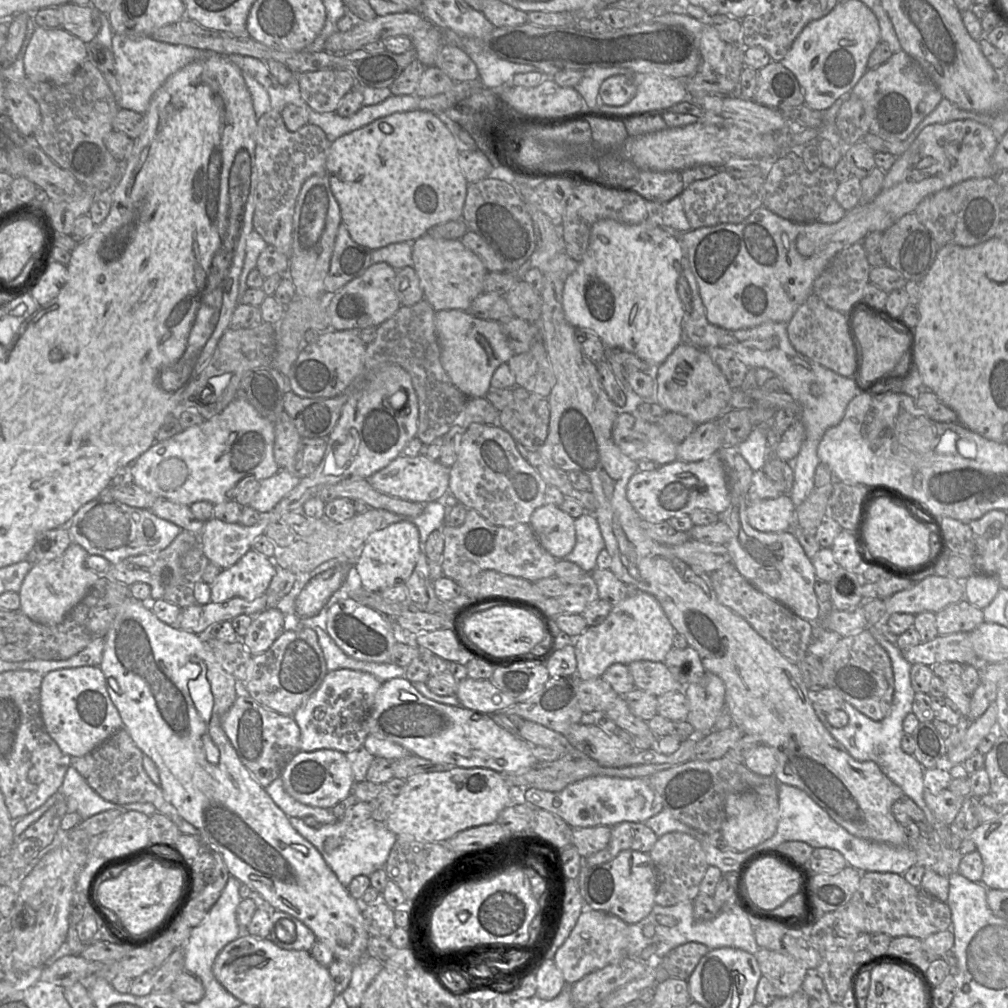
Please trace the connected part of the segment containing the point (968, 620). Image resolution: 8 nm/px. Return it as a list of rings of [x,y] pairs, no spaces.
[[[966,599],[936,613],[936,627],[939,635],[971,633],[982,623],[984,623],[983,610],[973,606]]]

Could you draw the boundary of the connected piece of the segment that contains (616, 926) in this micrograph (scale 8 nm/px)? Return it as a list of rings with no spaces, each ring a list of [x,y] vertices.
[[[585,908],[567,939],[556,951],[553,960],[562,972],[565,982],[574,984],[589,973],[628,957],[628,944],[627,923],[612,914]]]

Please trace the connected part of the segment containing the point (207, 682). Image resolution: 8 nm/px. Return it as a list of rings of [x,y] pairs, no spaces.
[[[129,596],[120,606],[104,640],[105,646],[99,667],[107,679],[110,677],[115,678],[116,685],[119,687],[119,691],[116,691],[113,687],[111,689],[107,683],[108,694],[120,713],[125,730],[128,731],[143,754],[150,757],[156,764],[161,779],[161,789],[179,815],[198,829],[199,839],[203,845],[206,845],[209,849],[215,849],[221,854],[230,876],[235,877],[242,884],[258,892],[273,909],[286,912],[305,924],[315,934],[316,939],[324,943],[332,951],[334,960],[344,961],[354,966],[367,954],[367,941],[370,937],[365,929],[362,904],[350,895],[347,888],[341,884],[335,873],[326,864],[319,851],[295,830],[289,821],[289,817],[277,806],[266,790],[254,779],[250,771],[241,762],[237,751],[222,727],[222,717],[237,698],[236,678],[217,659],[208,646],[205,635],[197,635],[193,632],[182,630],[177,626],[167,625],[159,620],[143,602]]]

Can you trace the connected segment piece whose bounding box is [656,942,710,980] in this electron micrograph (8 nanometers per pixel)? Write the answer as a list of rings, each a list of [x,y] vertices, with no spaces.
[[[688,942],[682,944],[670,952],[662,959],[657,960],[659,967],[664,970],[665,976],[687,980],[700,959],[709,952],[709,948],[698,942]]]

